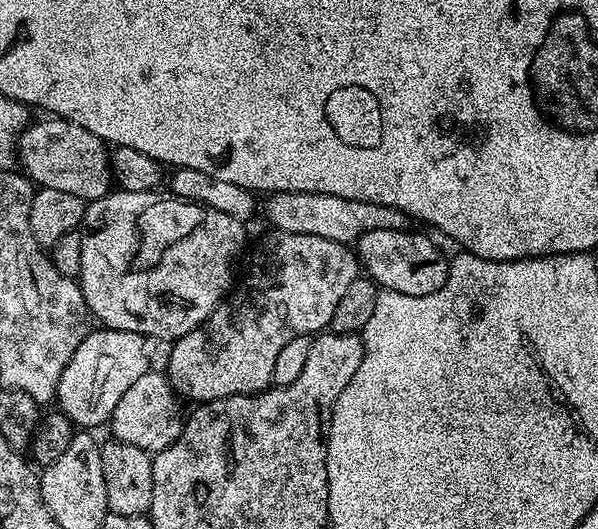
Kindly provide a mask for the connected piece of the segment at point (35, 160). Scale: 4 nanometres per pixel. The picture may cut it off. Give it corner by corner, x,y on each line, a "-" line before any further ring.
40,118
44,119
37,123
36,120
29,122
18,136
18,163
23,174
33,184
74,193
74,197
85,201
107,195
114,176
110,166
110,151
104,140
69,119

